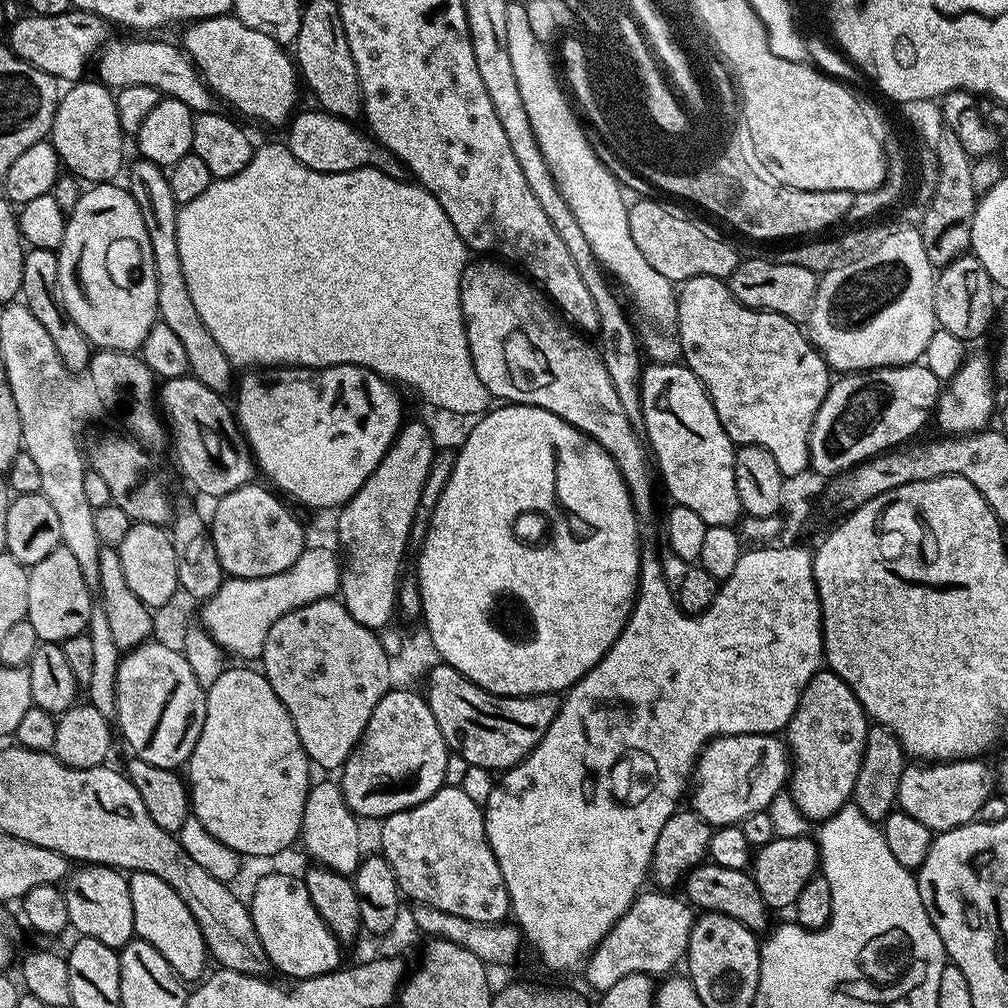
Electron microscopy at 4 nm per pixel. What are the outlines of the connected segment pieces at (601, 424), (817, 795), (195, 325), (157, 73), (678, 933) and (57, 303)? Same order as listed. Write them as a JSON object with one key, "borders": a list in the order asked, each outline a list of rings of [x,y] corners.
{"borders":[[[[476,258],[465,264],[460,283],[460,301],[468,345],[474,370],[478,370],[478,378],[482,378],[482,386],[486,386],[486,390],[490,390],[497,401],[529,404],[542,410],[550,410],[550,414],[558,414],[558,418],[570,422],[592,440],[597,440],[614,458],[628,487],[637,517],[650,515],[656,508],[656,488],[652,485],[654,464],[641,433],[630,422],[630,418],[626,418],[622,402],[618,402],[618,390],[614,390],[610,374],[606,374],[606,366],[599,351],[593,345],[591,348],[584,341],[587,339],[573,325],[562,319],[561,313],[549,303],[535,283],[529,282],[519,271],[503,263],[491,264],[488,260],[491,259]]],[[[821,670],[813,674],[806,690],[802,690],[802,698],[786,729],[786,747],[790,753],[790,775],[786,788],[800,813],[809,822],[826,821],[851,801],[869,727],[868,713],[858,702],[854,690],[839,674],[831,670]]],[[[143,158],[127,169],[126,187],[131,192],[134,202],[138,202],[138,210],[142,210],[142,222],[146,222],[146,235],[150,237],[150,250],[154,254],[154,278],[158,278],[158,310],[159,323],[170,326],[170,331],[181,340],[186,350],[186,362],[190,375],[221,394],[233,387],[232,371],[234,365],[228,355],[214,342],[214,334],[206,330],[206,322],[198,315],[194,301],[190,299],[190,290],[186,287],[186,274],[182,274],[182,258],[178,258],[178,205],[170,190],[165,169],[159,164]]],[[[115,40],[100,49],[95,61],[94,72],[96,68],[95,75],[99,83],[113,90],[126,86],[154,86],[161,97],[182,102],[196,114],[211,112],[217,107],[217,97],[200,79],[191,58],[179,43],[167,44],[164,40]]],[[[664,890],[648,891],[641,891],[634,903],[622,914],[622,918],[618,918],[615,926],[588,957],[582,969],[582,976],[588,979],[590,987],[597,988],[597,993],[602,994],[610,990],[610,986],[614,986],[618,978],[626,978],[626,974],[663,977],[673,971],[671,968],[679,960],[681,963],[685,959],[694,919],[693,909],[679,895],[669,894]]],[[[28,248],[22,262],[22,303],[28,307],[30,314],[42,322],[42,326],[50,334],[54,342],[54,350],[58,350],[58,358],[62,358],[62,366],[73,374],[84,374],[88,371],[88,363],[92,361],[93,347],[86,334],[78,330],[74,318],[68,316],[64,303],[60,300],[58,286],[58,255],[51,248]]]]}

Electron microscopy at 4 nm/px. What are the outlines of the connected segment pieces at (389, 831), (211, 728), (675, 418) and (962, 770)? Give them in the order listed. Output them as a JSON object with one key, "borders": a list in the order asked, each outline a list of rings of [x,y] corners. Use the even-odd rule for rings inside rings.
{"borders":[[[[451,786],[442,787],[426,798],[426,802],[384,817],[379,828],[379,851],[390,862],[400,891],[407,899],[409,896],[416,904],[429,904],[438,910],[446,910],[446,914],[468,918],[470,922],[499,924],[509,915],[508,887],[488,841],[484,809],[479,803],[476,805],[470,793]]],[[[236,666],[240,668],[225,667],[217,681],[206,688],[208,701],[206,702],[205,724],[202,726],[201,736],[194,746],[192,756],[186,763],[186,783],[190,793],[190,812],[196,816],[202,826],[209,831],[210,834],[240,854],[241,857],[247,856],[276,856],[279,852],[284,852],[292,843],[297,843],[300,835],[300,823],[302,822],[302,814],[306,806],[306,798],[310,787],[310,779],[308,780],[308,768],[310,769],[310,761],[304,752],[302,742],[298,738],[298,730],[294,730],[294,722],[290,718],[290,714],[286,710],[286,706],[282,706],[282,702],[278,698],[278,694],[274,694],[274,690],[270,686],[270,682],[265,678],[263,671],[254,669],[252,666]]],[[[652,362],[640,373],[640,401],[644,419],[642,432],[654,457],[659,479],[660,476],[664,479],[664,488],[673,496],[672,500],[677,505],[694,510],[708,526],[733,527],[742,516],[738,486],[734,486],[734,458],[737,445],[733,444],[726,434],[702,382],[683,363]]],[[[965,758],[937,763],[935,766],[905,767],[898,784],[896,803],[899,811],[918,818],[933,834],[949,832],[976,820],[982,802],[990,795],[990,768],[980,758]],[[916,767],[916,768],[912,768]]]]}

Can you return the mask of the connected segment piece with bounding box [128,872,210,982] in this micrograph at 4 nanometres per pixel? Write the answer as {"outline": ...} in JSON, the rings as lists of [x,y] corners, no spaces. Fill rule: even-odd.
{"outline":[[[134,872],[128,876],[130,886],[130,903],[134,905],[134,933],[139,939],[150,942],[181,980],[196,982],[205,975],[204,963],[209,963],[208,947],[202,938],[202,930],[198,930],[198,922],[194,922],[194,914],[190,914],[186,902],[178,898],[178,894],[158,874]]]}

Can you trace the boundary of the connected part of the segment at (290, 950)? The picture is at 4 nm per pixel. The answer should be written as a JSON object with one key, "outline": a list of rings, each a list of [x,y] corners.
{"outline":[[[268,872],[252,888],[252,900],[250,899],[250,911],[254,930],[262,942],[262,950],[266,950],[269,965],[273,969],[285,972],[288,978],[303,978],[305,976],[317,976],[334,972],[341,967],[340,948],[341,941],[322,922],[318,910],[314,910],[314,902],[310,902],[310,890],[306,890],[303,879],[299,875],[291,876],[288,872]]]}

